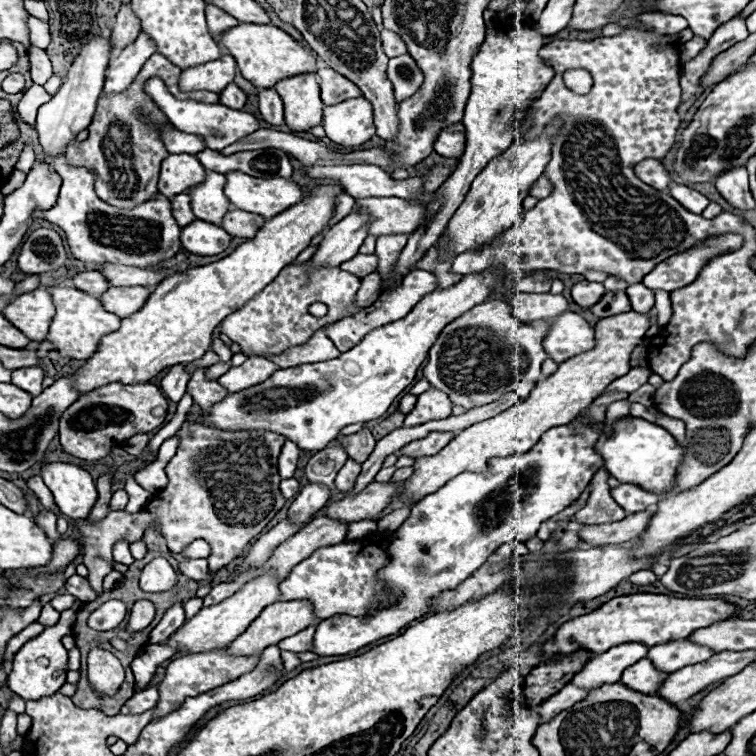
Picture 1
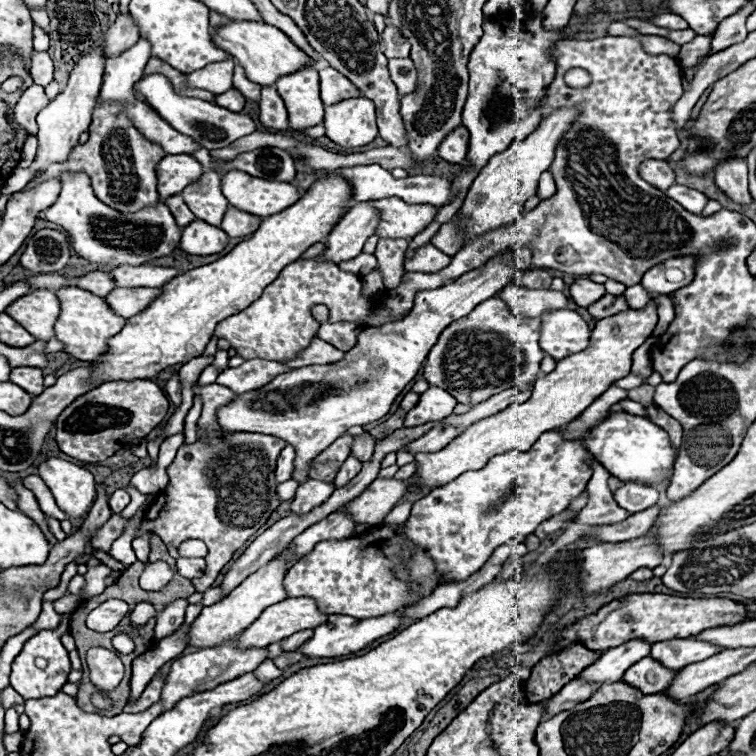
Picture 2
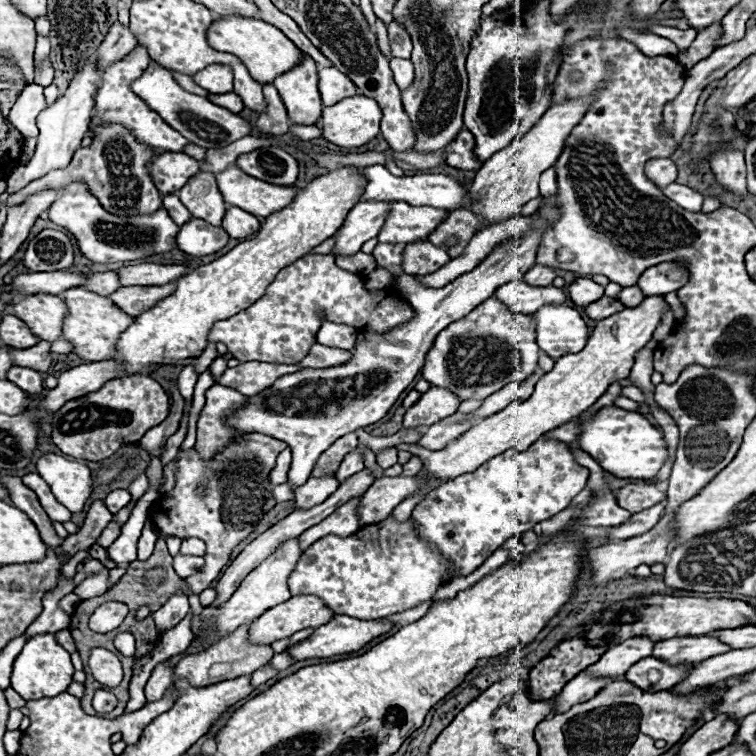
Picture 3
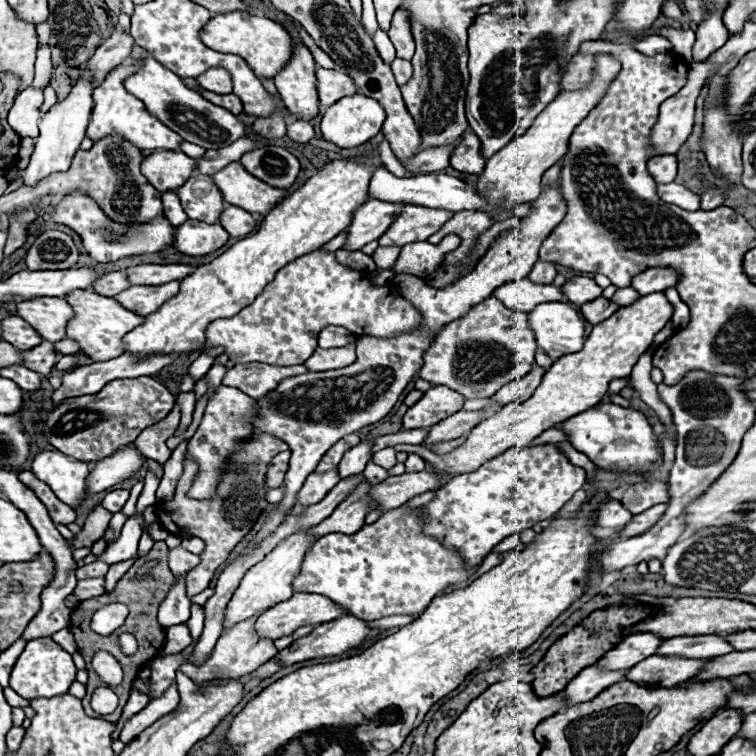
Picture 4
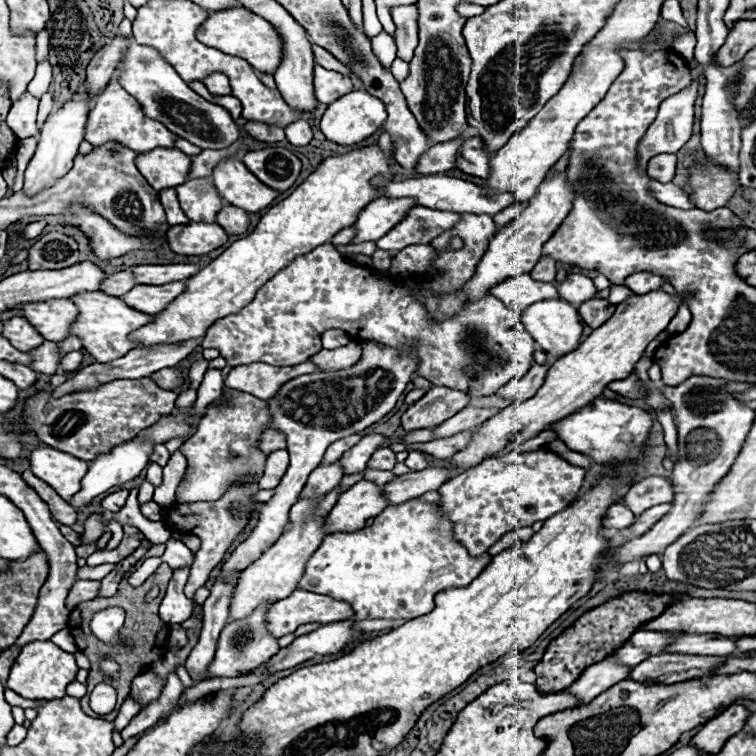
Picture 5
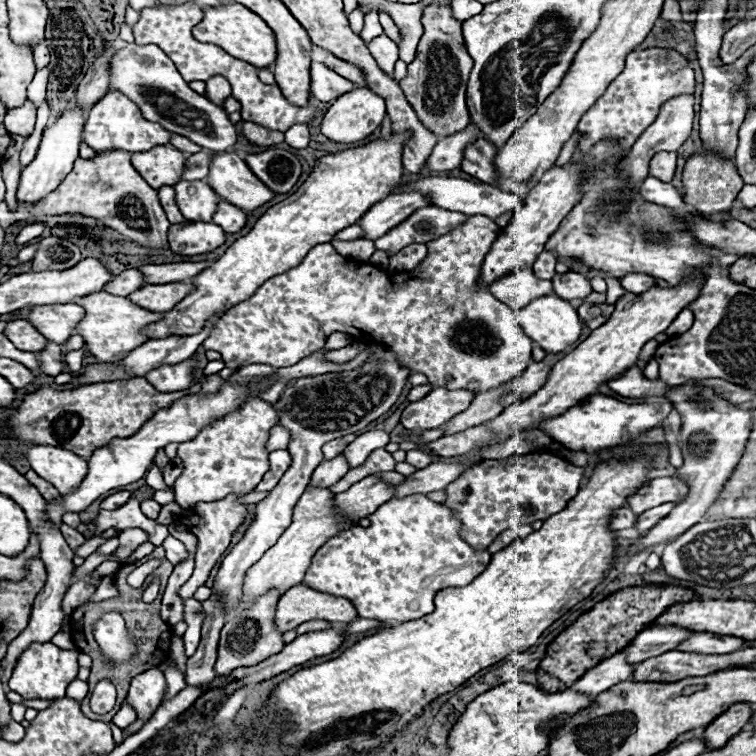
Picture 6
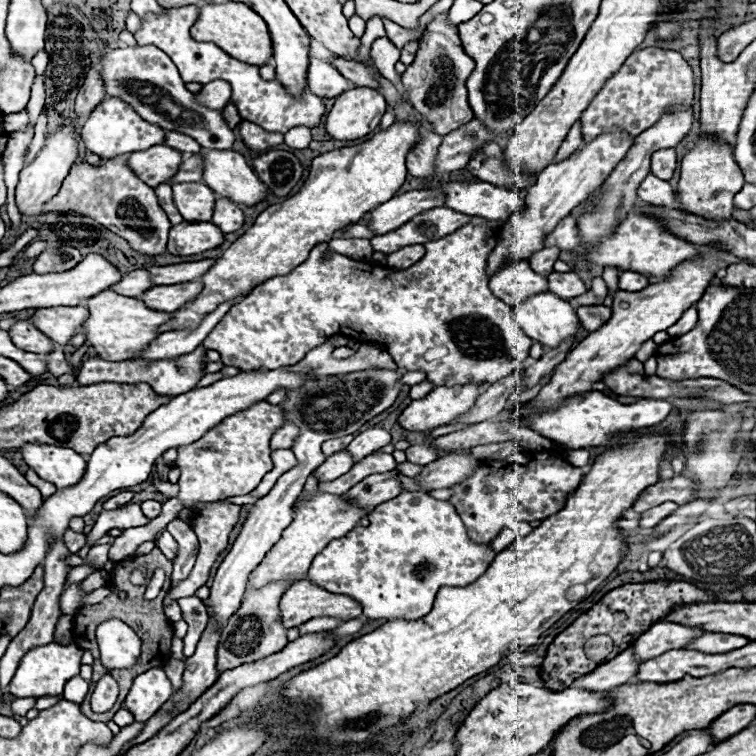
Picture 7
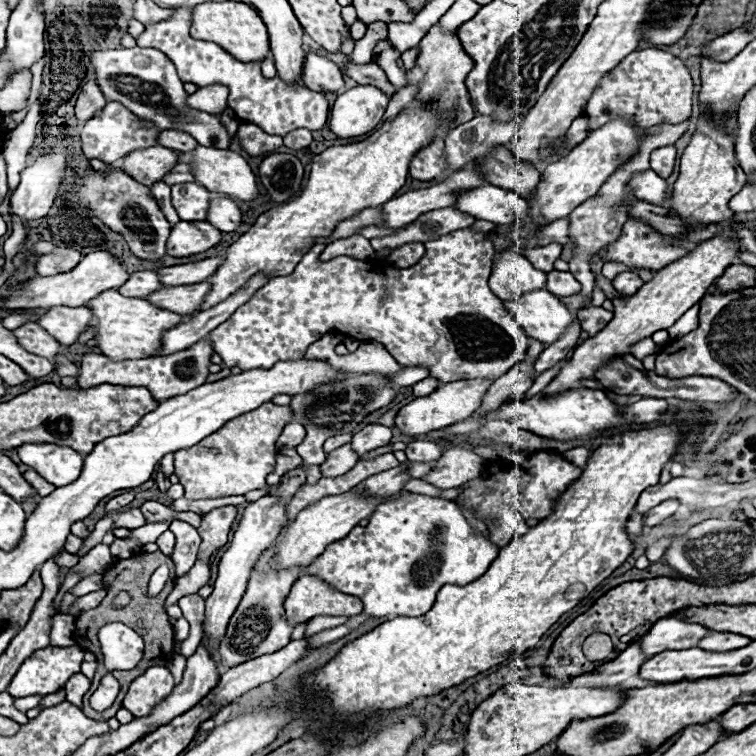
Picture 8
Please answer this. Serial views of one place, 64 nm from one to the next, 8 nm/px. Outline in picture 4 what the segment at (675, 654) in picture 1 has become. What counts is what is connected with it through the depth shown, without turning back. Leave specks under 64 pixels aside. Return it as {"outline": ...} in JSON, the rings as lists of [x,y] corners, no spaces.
{"outline":[[[716,634],[708,636],[676,636],[662,640],[658,648],[658,656],[684,656],[696,660],[710,660],[712,656],[724,656],[724,652],[732,652],[734,648]]]}

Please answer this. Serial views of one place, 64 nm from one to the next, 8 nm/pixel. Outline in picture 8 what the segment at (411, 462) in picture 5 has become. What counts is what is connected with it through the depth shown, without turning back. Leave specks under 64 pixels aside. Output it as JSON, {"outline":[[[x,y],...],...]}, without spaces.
{"outline":[[[416,440],[410,442],[408,448],[404,450],[410,462],[428,462],[428,460],[438,460],[442,454],[442,446],[438,442],[428,442],[428,440]]]}

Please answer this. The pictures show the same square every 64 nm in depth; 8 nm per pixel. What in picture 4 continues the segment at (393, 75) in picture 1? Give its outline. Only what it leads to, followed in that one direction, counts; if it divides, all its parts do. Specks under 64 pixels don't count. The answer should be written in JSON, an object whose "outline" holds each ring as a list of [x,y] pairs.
{"outline":[[[394,58],[394,60],[390,62],[390,66],[392,66],[392,72],[394,72],[396,82],[398,82],[400,86],[402,86],[402,84],[406,84],[406,82],[412,78],[412,64],[410,64],[408,60]]]}

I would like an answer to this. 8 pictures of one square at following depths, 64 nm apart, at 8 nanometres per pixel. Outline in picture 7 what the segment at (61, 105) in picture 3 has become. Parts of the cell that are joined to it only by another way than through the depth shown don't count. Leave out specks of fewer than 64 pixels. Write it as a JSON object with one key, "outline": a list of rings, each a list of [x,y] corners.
{"outline":[[[66,120],[56,132],[46,136],[46,144],[44,148],[38,152],[38,156],[34,158],[32,164],[28,164],[22,172],[20,172],[20,182],[16,188],[16,204],[18,210],[26,216],[38,216],[44,214],[42,206],[56,196],[56,192],[60,190],[62,180],[68,176],[70,166],[74,164],[74,160],[78,158],[78,140],[76,140],[76,132],[74,132],[76,124]]]}

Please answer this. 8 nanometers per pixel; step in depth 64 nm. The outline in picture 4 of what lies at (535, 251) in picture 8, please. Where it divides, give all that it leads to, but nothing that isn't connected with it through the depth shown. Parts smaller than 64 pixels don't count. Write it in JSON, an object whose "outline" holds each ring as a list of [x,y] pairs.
{"outline":[[[536,262],[534,264],[534,268],[532,268],[532,272],[528,274],[528,278],[532,280],[532,282],[540,282],[540,284],[550,284],[554,278],[556,278],[556,266],[554,264],[548,264],[548,262]]]}

